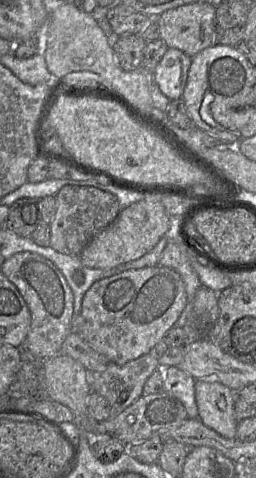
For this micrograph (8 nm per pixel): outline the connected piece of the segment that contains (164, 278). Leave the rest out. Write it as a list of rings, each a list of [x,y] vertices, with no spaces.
[[[153,266],[136,270],[127,270],[122,273],[101,279],[95,282],[85,293],[80,314],[75,316],[73,311],[73,320],[72,320],[72,331],[77,332],[87,343],[88,345],[97,351],[99,354],[105,356],[109,363],[114,363],[116,365],[124,365],[132,360],[135,360],[139,357],[142,357],[146,354],[149,354],[152,349],[163,340],[165,334],[169,329],[174,327],[179,316],[183,312],[186,306],[186,291],[185,285],[181,276],[174,271],[173,269],[162,267],[162,266]]]

